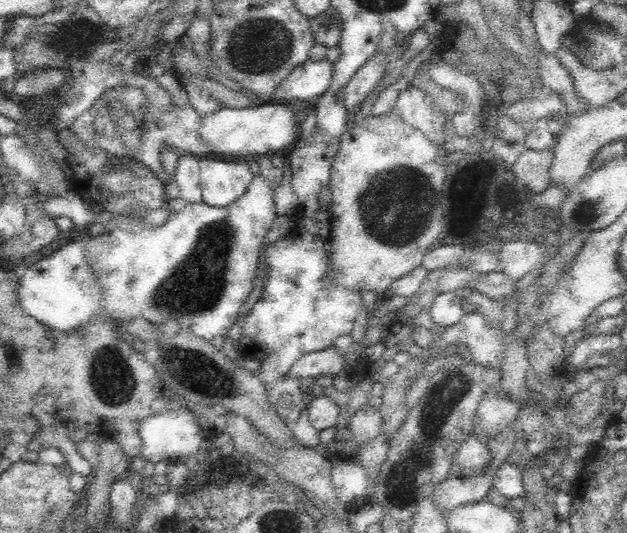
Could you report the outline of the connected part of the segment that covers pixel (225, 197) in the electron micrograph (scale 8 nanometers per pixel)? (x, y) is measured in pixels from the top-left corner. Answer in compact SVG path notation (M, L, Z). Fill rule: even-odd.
M199 160L202 202L213 207L227 207L243 196L254 179L249 163Z

